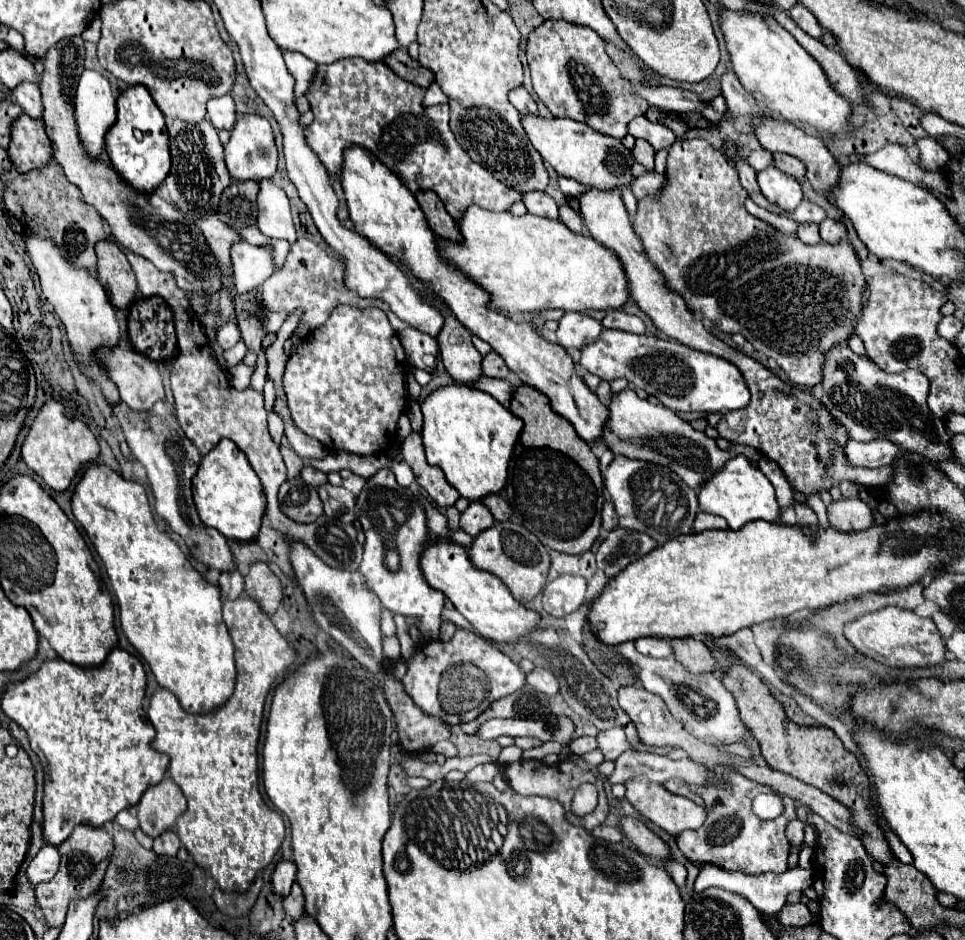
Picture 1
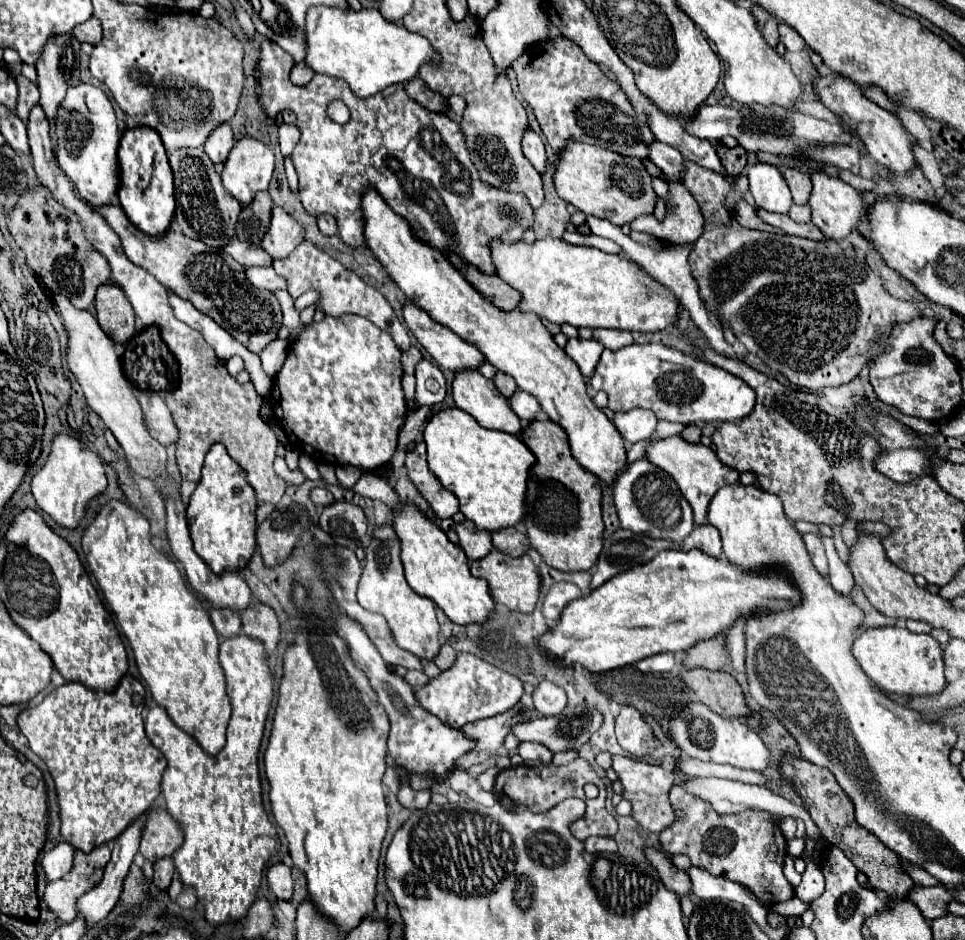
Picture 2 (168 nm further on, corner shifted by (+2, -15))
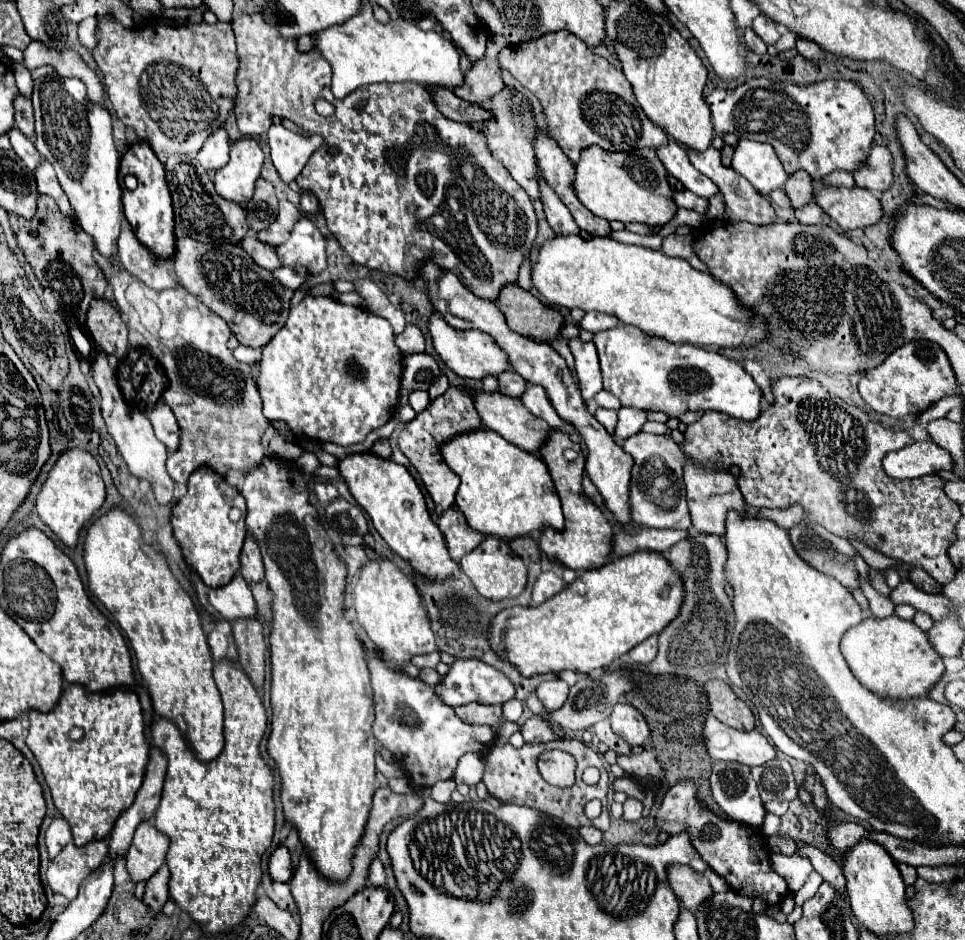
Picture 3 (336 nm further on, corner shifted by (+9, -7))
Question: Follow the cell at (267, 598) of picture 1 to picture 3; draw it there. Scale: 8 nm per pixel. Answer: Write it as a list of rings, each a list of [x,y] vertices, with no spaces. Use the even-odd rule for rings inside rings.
[[[258,618],[250,620],[236,620],[232,624],[234,630],[234,642],[238,648],[238,664],[246,672],[246,676],[252,680],[256,690],[262,690],[264,682],[264,634],[262,624]]]

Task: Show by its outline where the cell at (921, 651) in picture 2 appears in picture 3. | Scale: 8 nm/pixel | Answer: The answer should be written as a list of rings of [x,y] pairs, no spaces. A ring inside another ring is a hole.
[[[898,616],[866,618],[850,628],[842,638],[842,654],[858,682],[888,700],[924,696],[944,672],[944,662],[932,648],[926,632],[922,632],[914,622]]]

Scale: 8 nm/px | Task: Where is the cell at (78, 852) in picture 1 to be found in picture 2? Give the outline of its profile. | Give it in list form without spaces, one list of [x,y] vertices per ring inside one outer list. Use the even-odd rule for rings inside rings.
[[[105,844],[97,846],[91,854],[77,852],[73,856],[71,872],[61,880],[47,884],[43,900],[47,908],[57,916],[59,924],[69,924],[71,920],[75,920],[75,902],[91,888],[95,888],[95,884],[99,884],[103,874],[93,872],[103,870],[107,866],[109,856],[111,850]]]

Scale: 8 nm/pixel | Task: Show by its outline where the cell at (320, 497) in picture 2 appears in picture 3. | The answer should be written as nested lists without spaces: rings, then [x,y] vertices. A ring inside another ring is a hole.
[[[318,482],[318,484],[314,486],[314,492],[316,492],[318,500],[324,502],[324,504],[330,504],[332,500],[338,498],[338,490],[336,490],[336,486],[332,486],[330,482]]]

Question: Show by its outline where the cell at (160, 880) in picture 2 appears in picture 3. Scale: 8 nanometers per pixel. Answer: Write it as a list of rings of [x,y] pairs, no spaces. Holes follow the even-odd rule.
[[[164,864],[148,882],[146,882],[146,890],[144,890],[144,904],[150,908],[150,912],[160,912],[164,902],[168,900],[168,880],[170,880],[170,872],[168,866]]]

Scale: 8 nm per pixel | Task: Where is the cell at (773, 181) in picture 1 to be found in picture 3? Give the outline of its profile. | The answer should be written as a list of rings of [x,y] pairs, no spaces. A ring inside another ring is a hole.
[[[738,140],[732,156],[732,168],[750,180],[750,184],[762,194],[782,188],[788,178],[774,148],[756,140]]]

